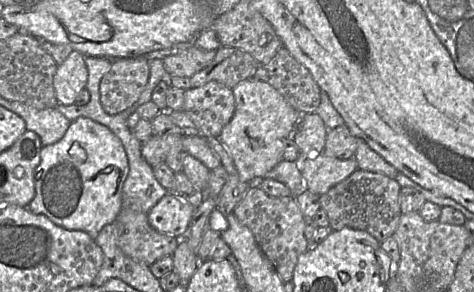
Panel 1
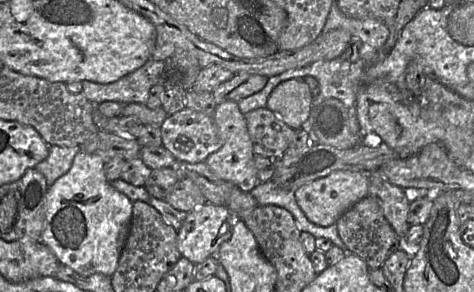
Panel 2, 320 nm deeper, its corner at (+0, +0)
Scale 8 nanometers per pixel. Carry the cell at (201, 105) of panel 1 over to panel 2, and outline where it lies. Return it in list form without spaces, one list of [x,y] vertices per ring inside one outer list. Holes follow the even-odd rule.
[[[184,108],[168,115],[161,126],[162,145],[177,160],[204,162],[219,148],[218,129],[213,117]]]

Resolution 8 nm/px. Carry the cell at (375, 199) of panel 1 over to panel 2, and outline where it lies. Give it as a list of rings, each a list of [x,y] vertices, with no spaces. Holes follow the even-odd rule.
[[[367,195],[348,210],[336,221],[341,240],[349,251],[363,259],[370,269],[381,268],[385,260],[396,250],[405,250],[405,238],[400,238],[389,221],[385,218],[382,208],[377,201]]]

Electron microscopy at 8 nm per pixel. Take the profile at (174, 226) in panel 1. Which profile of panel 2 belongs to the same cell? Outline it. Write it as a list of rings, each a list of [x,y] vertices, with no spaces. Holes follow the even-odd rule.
[[[211,203],[203,204],[190,211],[181,228],[177,231],[178,247],[181,255],[194,264],[216,255],[220,245],[230,239],[234,225],[240,220],[236,213],[226,206]]]

